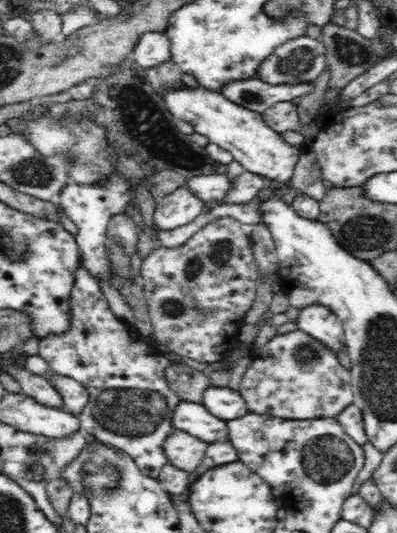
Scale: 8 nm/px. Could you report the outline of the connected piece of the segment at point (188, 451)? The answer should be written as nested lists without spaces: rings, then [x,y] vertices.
[[[175,428],[164,441],[168,462],[188,474],[194,473],[200,467],[206,457],[207,447],[208,444],[204,444],[204,441],[198,440],[194,435]]]

